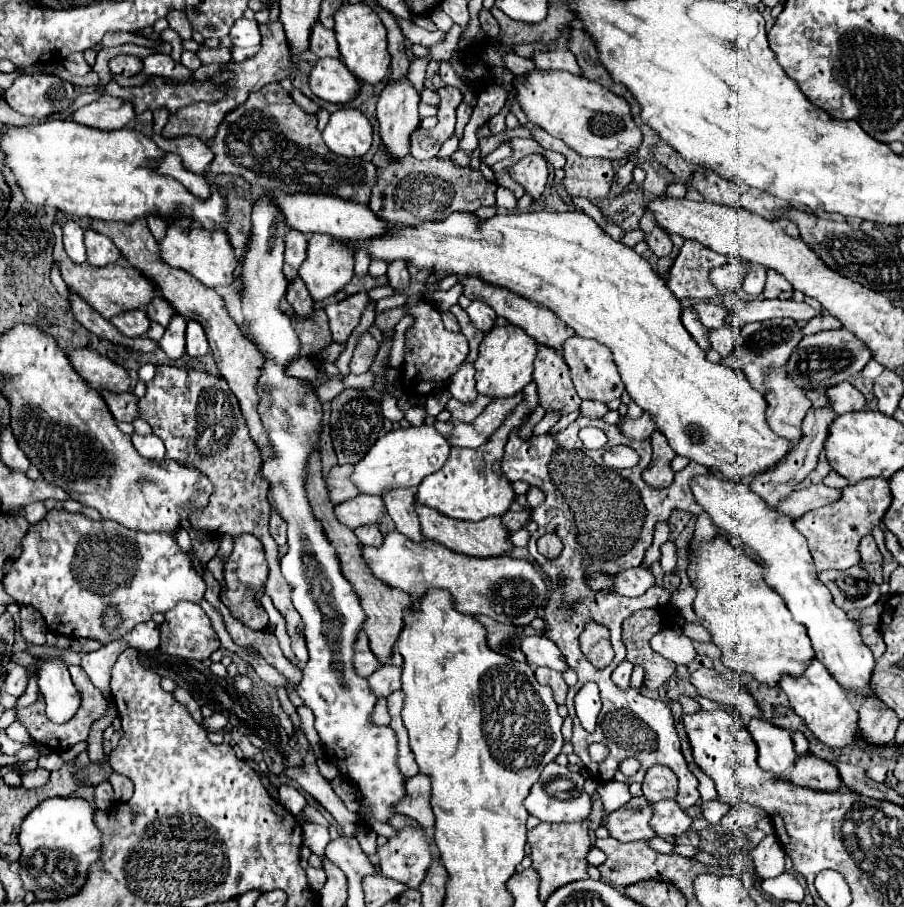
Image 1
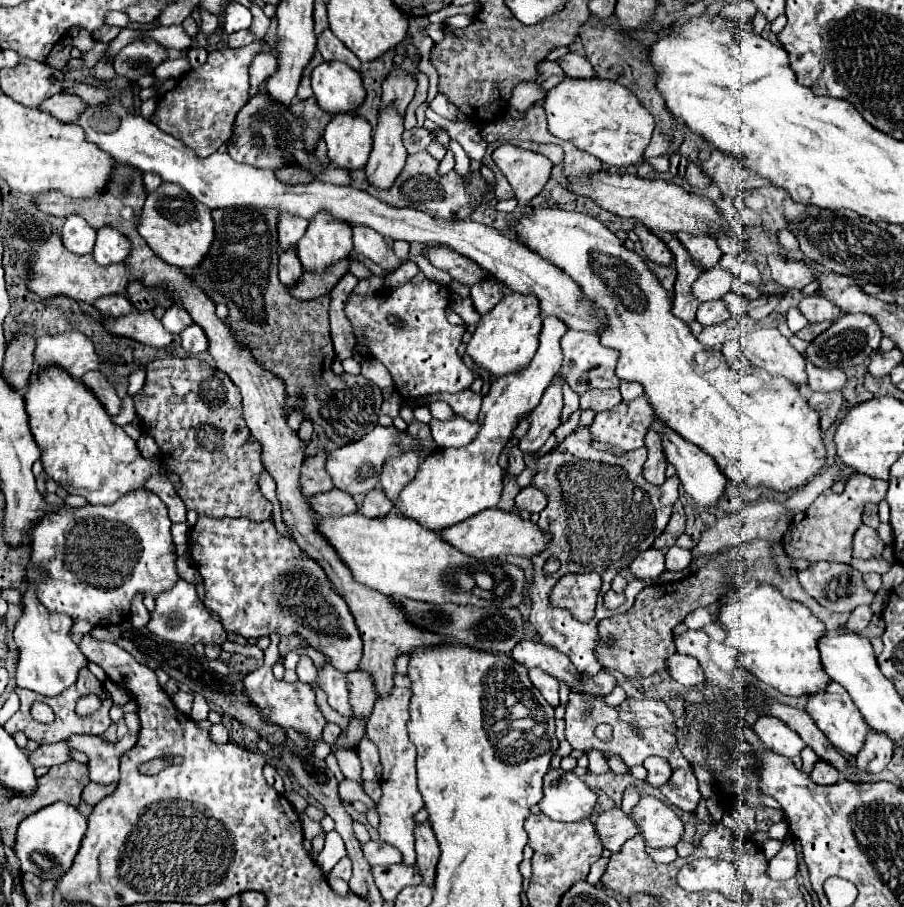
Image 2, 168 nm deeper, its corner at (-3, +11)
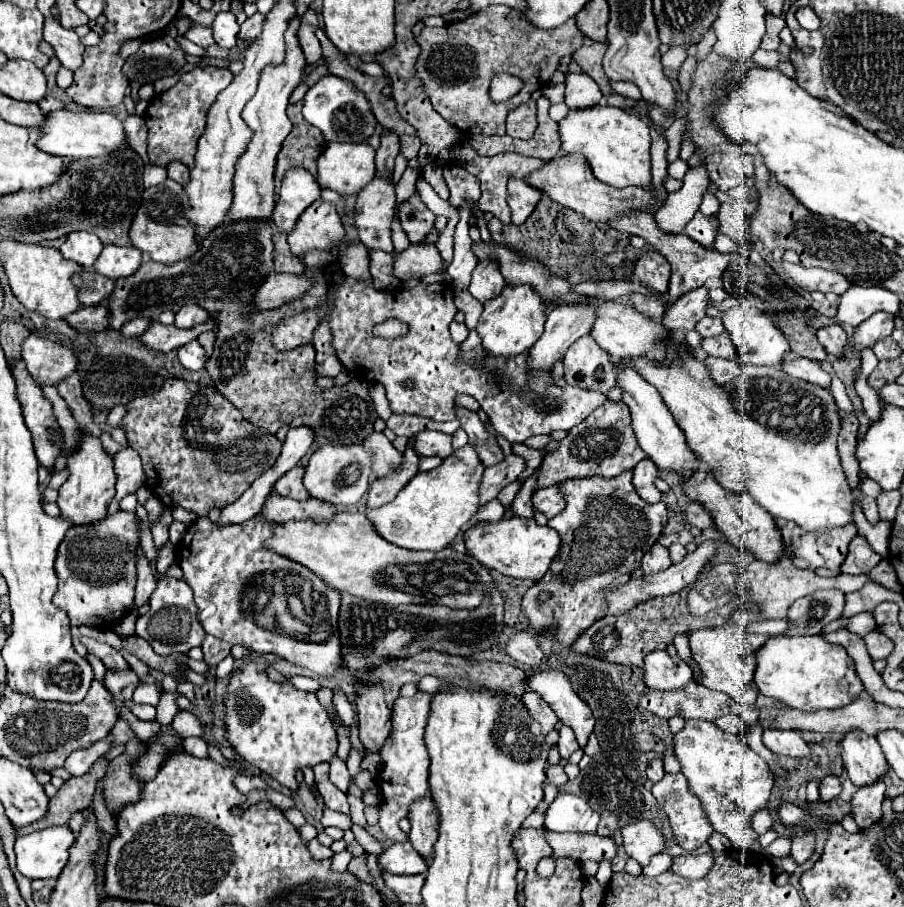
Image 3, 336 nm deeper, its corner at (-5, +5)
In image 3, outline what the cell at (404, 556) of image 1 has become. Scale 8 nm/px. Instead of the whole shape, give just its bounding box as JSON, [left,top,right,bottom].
[267,512,497,608]

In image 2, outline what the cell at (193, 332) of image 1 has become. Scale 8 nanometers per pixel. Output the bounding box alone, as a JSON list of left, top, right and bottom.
[181,324,207,354]

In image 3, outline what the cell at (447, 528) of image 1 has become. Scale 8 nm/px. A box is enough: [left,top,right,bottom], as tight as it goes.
[463,518,559,580]

